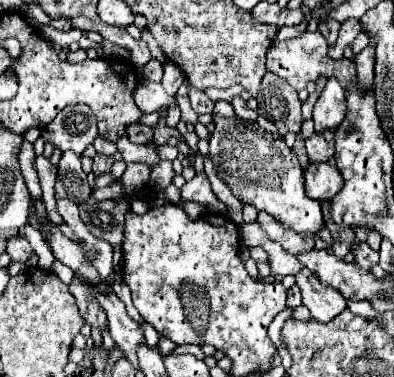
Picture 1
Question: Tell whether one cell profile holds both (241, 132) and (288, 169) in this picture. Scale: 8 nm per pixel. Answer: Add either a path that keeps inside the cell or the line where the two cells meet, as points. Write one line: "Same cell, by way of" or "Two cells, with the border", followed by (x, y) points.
Same cell, by way of (257, 158)

